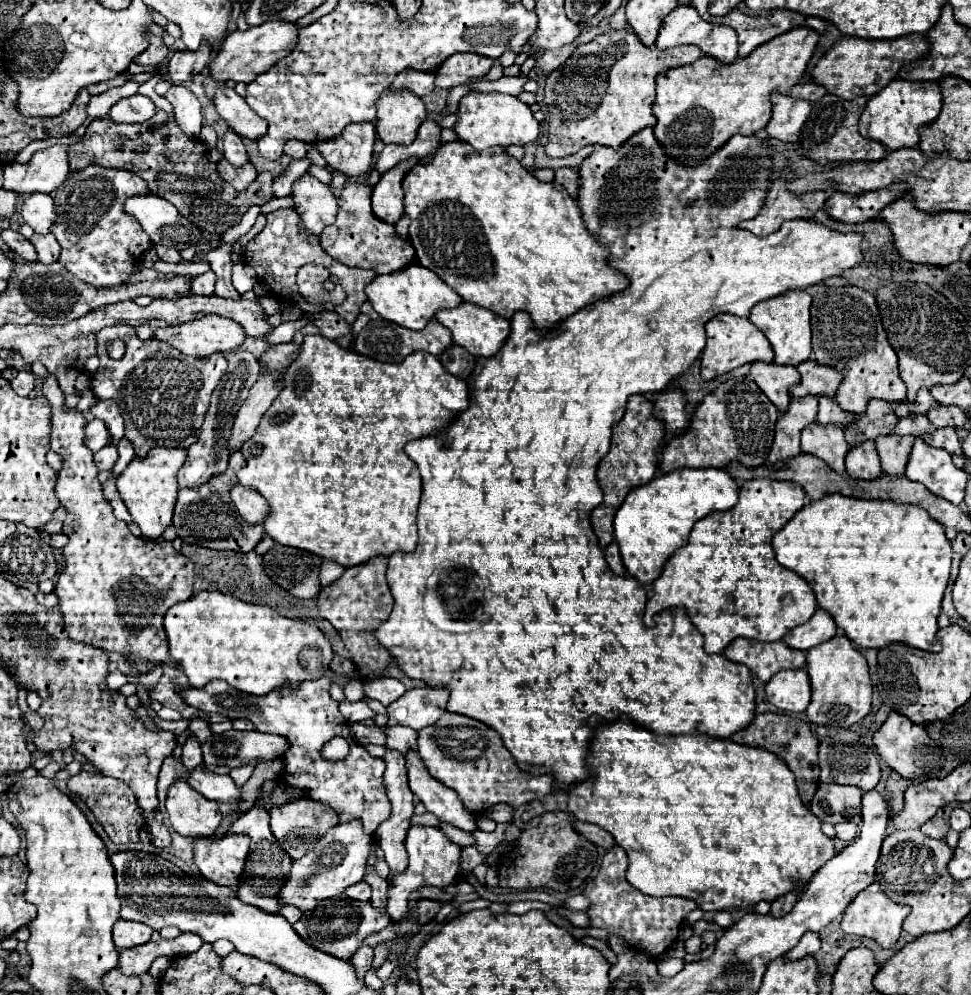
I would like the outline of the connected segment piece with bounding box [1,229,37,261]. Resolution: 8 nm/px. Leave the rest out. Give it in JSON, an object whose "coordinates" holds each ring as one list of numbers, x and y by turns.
{"coordinates":[[5,229,5,231,1,231,1,235,3,235,3,241,9,245,9,249,15,251,19,257,23,257,25,261,37,261,35,247,21,233,17,233,13,229]]}

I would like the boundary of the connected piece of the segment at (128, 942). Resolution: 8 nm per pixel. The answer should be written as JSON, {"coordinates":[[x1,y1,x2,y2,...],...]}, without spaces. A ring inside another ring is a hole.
{"coordinates":[[119,919,113,927,113,941,119,949,131,949,137,945,145,945,151,939,151,933,153,929,145,923]]}

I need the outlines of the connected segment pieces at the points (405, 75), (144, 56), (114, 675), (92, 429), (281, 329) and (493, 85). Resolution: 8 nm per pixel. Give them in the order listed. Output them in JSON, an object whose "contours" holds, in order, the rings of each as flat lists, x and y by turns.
{"contours":[[[403,71,397,75,397,79,391,83,393,91,413,91,415,95,427,95,435,89,433,85,435,75,433,73,421,73,421,71]],[[147,35,147,43,149,43,149,47,145,49,141,53,141,55,137,55,134,59,135,63,139,63,139,65,159,65,165,57,169,57,169,49,167,49,167,45,161,41,161,37,155,37,155,35]],[[111,671,109,677,107,677,107,687,114,691,119,690,120,687,126,683,128,683,128,679,121,673,121,671]],[[93,419,85,425,85,445,91,451,99,451,101,447,105,447,109,443,111,443,111,437,109,437,109,431,101,419]],[[303,317,301,321,285,321,285,323,281,323,279,327,275,327,275,329,273,329,273,333,269,333,269,335,265,337,265,341,267,341,269,345,289,343,289,341,293,341,295,333,297,333,303,325,307,325,307,323,309,323,309,319,307,319,307,317]],[[501,77,497,81,485,81,485,79,473,79,473,87,481,89,483,93,509,93,509,95,519,95,523,91,523,83,527,77]]]}

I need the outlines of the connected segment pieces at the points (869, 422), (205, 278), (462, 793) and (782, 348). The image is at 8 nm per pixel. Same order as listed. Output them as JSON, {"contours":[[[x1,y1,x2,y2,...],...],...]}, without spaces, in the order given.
{"contours":[[[873,399,869,401,867,413,857,417,855,423,845,429,845,439,851,447,857,447,865,441,875,441,881,435,891,435,897,421,899,419,891,411,889,403]],[[209,271,205,275,199,275,191,283,191,293,195,295,213,295,213,285,215,285,215,273]],[[473,723,473,727,453,727,443,729,437,725,419,731,419,757,423,759,431,777,451,787,467,811,473,815,485,813,497,803,507,803,517,809,525,803,541,799,551,793,553,777,549,775,527,775,513,761,511,753,503,747,497,731,483,723]],[[795,289,795,291,787,291,779,297,771,297,767,301,761,301,751,309,749,319,769,339,769,343,775,351,775,359,773,359,775,365,797,367,799,363,809,359,809,355,811,355,811,315,809,315,809,307,811,307,811,295,803,289]]]}

